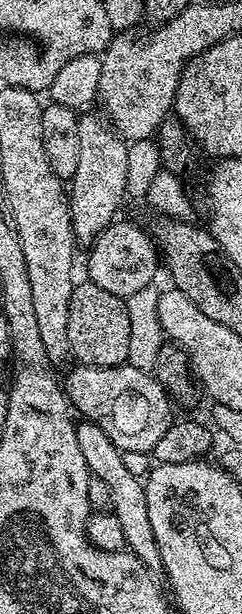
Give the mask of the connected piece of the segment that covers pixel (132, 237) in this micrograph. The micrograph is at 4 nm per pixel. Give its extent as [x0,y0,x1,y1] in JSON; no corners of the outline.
[86,221,160,297]

